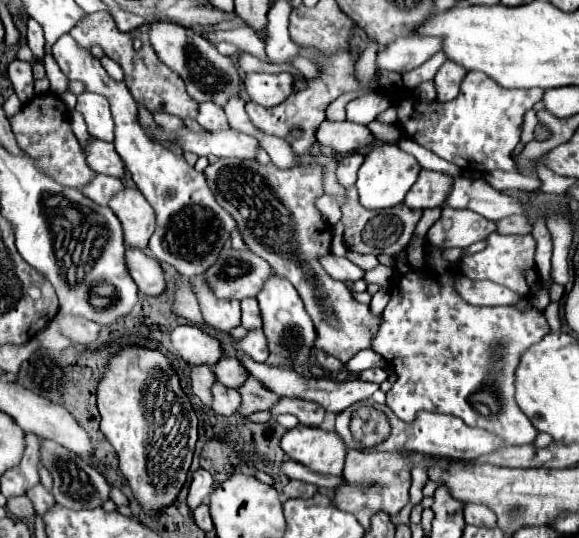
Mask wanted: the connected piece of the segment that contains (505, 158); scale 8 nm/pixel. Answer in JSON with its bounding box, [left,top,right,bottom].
[396,70,544,170]

